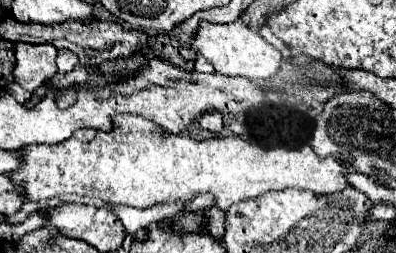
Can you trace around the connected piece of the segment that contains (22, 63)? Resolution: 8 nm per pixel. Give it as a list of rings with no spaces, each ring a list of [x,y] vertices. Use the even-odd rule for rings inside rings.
[[[16,43],[16,81],[30,93],[34,93],[46,79],[56,75],[58,49],[52,43],[24,45]]]

